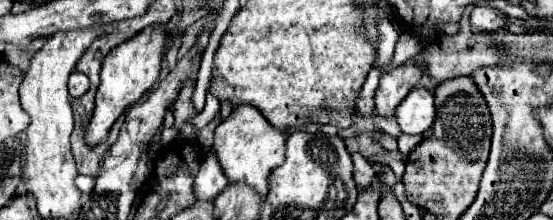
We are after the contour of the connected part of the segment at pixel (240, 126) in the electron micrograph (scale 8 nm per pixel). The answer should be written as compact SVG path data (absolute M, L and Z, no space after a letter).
M238 106L238 110L232 110L232 114L214 130L212 150L228 182L244 182L258 194L260 200L264 200L268 194L268 176L272 166L280 166L284 162L286 136L284 132L274 130L266 118L258 114L258 110L250 106Z

